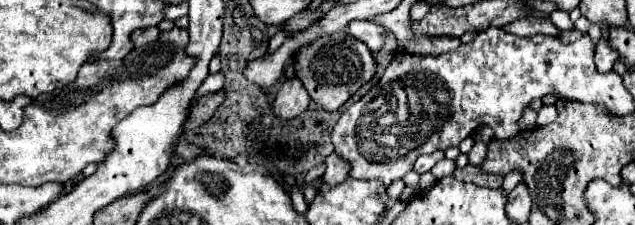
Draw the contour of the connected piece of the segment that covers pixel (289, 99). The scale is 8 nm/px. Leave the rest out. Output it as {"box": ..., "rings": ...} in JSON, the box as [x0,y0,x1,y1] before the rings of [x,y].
{"box":[272,78,310,120],"rings":[[[292,78],[286,80],[278,90],[272,102],[272,112],[280,120],[292,120],[302,116],[308,110],[308,104],[310,104],[310,96],[306,88],[296,78]]]}

